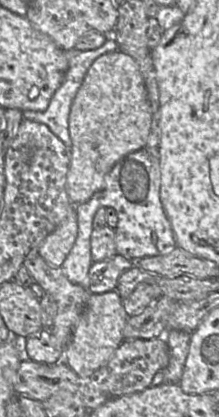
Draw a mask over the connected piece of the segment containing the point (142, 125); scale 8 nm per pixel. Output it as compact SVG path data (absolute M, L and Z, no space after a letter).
M117 49L91 64L69 114L71 161L66 192L73 205L87 202L104 188L104 177L127 154L144 148L152 128L152 109L137 62Z

